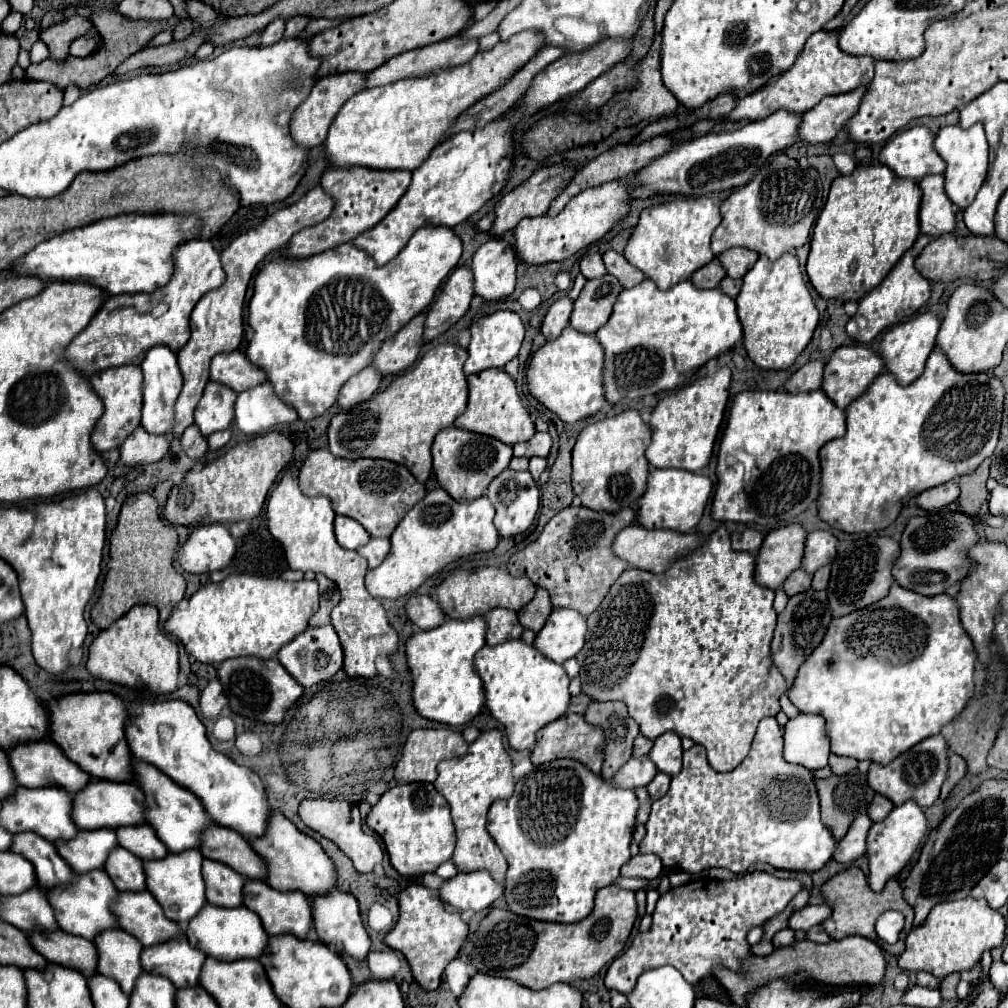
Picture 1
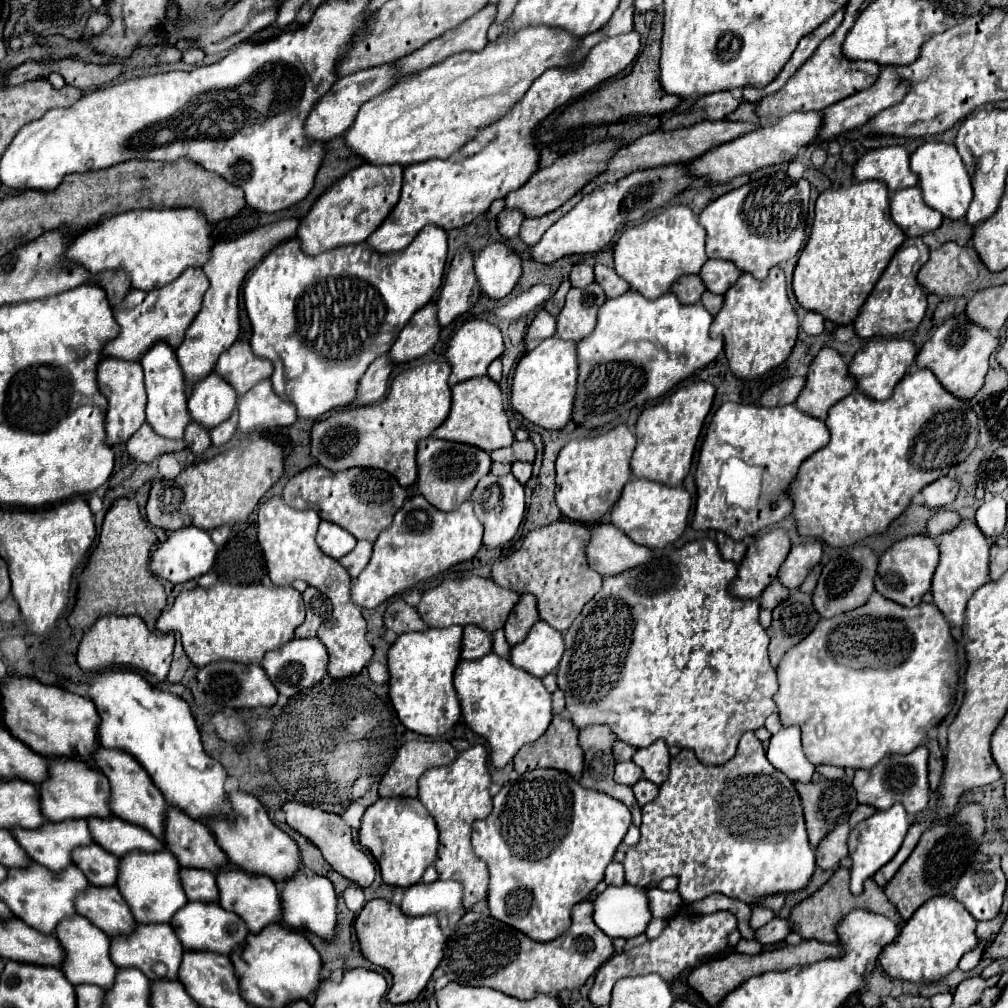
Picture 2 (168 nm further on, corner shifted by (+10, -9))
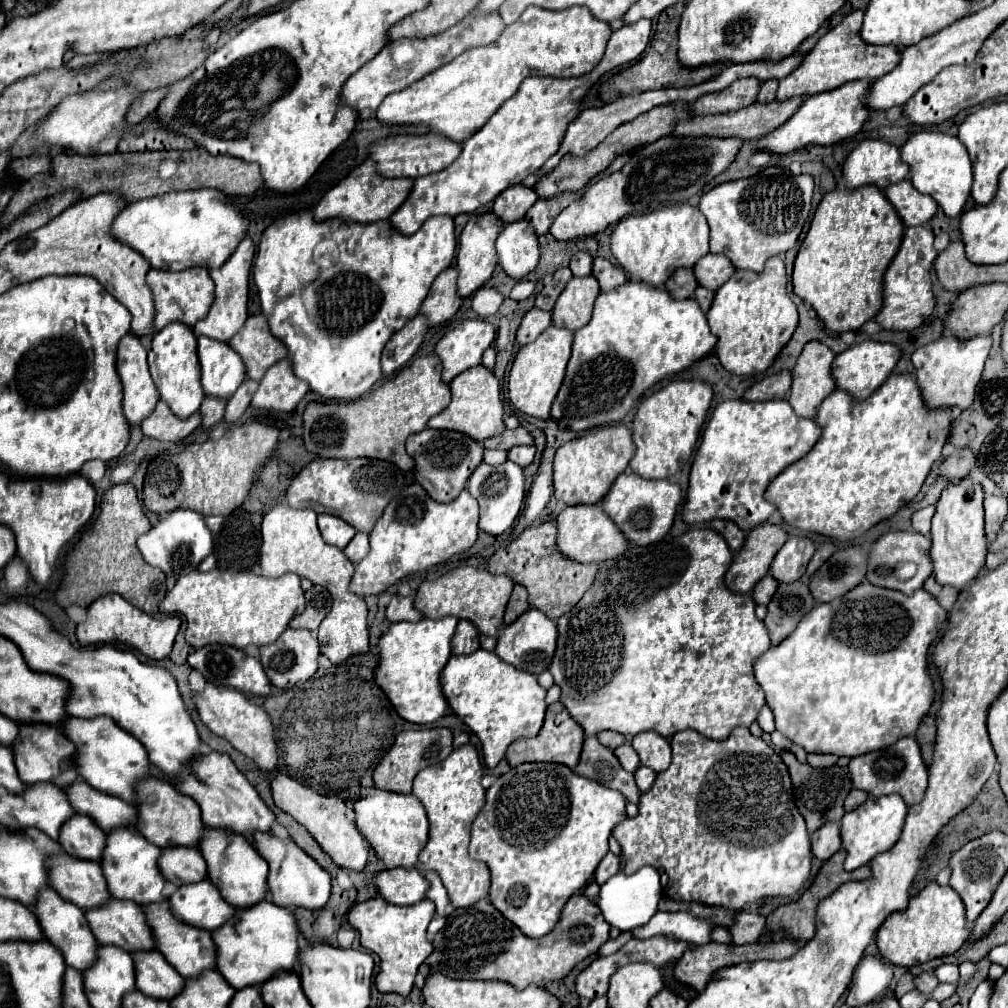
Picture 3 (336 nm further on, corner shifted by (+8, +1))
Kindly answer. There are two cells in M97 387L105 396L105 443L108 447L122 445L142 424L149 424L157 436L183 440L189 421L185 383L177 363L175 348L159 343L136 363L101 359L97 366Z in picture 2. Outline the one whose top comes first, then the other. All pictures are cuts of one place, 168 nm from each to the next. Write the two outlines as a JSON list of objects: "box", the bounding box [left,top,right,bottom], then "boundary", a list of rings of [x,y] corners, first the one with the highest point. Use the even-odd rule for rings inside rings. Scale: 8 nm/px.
[{"box":[139,343,189,440],"boundary":[[[159,343],[149,350],[139,361],[143,369],[143,379],[147,394],[145,424],[149,424],[157,436],[168,440],[183,440],[189,421],[185,383],[181,368],[177,363],[175,348]]]},{"box":[97,359,147,447],"boundary":[[[101,359],[97,366],[97,387],[105,396],[105,443],[108,447],[122,445],[145,423],[147,394],[140,362],[127,363],[116,359]]]}]

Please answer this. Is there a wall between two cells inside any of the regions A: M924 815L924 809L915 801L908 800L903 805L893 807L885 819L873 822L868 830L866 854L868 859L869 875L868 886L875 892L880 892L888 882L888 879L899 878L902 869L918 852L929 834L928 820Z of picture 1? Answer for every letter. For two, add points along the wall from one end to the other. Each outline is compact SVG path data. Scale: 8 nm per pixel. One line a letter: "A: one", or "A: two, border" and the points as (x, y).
A: one

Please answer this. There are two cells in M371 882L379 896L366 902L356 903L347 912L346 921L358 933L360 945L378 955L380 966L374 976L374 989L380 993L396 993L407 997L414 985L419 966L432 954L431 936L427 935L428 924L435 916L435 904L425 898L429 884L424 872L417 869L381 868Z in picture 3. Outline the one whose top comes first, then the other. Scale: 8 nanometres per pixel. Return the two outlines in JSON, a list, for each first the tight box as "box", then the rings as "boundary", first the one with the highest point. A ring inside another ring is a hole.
[{"box":[371,868,429,906],"boundary":[[[381,868],[371,882],[378,890],[377,894],[389,904],[407,906],[424,900],[429,884],[424,872],[417,869]]]},{"box":[346,896,435,997],"boundary":[[[380,896],[370,897],[366,902],[356,903],[347,912],[346,921],[358,933],[360,945],[378,955],[380,966],[374,976],[374,989],[380,993],[396,993],[407,997],[414,985],[419,966],[432,954],[431,936],[427,935],[428,924],[435,916],[435,904],[430,899],[407,906],[389,904]]]}]

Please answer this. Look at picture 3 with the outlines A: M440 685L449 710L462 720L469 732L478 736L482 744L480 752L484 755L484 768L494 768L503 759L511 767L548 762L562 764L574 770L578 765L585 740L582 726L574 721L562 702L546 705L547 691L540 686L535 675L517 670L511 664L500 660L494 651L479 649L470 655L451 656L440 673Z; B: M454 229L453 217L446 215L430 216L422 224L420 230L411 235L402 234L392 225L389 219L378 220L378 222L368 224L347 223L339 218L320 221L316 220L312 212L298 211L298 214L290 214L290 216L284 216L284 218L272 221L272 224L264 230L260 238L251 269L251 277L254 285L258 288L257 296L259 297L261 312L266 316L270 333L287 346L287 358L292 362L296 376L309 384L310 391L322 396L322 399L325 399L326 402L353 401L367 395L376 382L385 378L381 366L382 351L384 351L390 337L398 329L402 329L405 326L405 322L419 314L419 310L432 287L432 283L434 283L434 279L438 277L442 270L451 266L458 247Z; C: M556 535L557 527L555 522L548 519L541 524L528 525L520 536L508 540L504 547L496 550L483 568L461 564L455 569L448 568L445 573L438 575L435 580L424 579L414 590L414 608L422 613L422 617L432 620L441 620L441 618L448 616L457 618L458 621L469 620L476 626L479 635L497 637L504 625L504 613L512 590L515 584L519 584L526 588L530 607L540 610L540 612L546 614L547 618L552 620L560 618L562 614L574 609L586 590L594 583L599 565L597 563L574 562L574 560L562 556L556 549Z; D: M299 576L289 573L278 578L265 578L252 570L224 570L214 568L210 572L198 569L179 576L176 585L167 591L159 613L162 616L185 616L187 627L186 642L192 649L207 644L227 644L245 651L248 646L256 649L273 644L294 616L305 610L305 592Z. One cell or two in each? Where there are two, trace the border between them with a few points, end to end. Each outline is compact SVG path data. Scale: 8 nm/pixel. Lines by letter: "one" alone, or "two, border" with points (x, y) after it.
A: two, border (547, 705), (537, 734), (515, 740), (506, 749), (505, 758)
B: one
C: two, border (483, 566), (491, 573), (505, 573), (515, 583)
D: one

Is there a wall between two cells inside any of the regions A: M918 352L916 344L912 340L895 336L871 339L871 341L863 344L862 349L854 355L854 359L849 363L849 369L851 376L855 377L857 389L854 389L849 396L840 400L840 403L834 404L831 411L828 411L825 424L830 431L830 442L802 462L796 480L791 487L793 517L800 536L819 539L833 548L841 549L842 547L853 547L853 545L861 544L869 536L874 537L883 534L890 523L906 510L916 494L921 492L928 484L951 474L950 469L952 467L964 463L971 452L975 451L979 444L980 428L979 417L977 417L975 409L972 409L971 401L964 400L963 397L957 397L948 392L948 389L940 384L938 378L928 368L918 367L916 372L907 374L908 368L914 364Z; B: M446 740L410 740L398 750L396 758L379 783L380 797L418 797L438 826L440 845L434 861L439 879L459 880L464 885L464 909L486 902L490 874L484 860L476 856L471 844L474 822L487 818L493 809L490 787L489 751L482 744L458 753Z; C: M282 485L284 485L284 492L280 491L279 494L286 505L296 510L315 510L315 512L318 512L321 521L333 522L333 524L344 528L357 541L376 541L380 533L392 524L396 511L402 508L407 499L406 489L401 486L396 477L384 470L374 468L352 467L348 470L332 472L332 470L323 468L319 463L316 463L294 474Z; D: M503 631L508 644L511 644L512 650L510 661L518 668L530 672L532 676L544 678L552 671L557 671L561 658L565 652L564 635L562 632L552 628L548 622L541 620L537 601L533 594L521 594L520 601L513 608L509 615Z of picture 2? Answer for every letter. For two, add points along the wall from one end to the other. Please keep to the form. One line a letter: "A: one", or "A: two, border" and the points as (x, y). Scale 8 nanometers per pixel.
A: two, border (906, 373), (886, 399), (875, 399), (864, 391), (856, 389)
B: two, border (458, 753), (450, 763), (430, 767), (418, 779), (417, 796)
C: one
D: two, border (540, 620), (529, 630), (524, 639), (512, 647)

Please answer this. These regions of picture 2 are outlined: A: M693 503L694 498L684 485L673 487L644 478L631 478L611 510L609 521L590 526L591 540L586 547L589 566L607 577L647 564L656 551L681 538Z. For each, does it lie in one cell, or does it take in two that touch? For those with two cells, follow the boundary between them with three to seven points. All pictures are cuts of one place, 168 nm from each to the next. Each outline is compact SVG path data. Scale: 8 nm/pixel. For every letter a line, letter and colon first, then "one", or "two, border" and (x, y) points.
A: two, border (609, 522), (613, 523), (633, 541), (656, 550)

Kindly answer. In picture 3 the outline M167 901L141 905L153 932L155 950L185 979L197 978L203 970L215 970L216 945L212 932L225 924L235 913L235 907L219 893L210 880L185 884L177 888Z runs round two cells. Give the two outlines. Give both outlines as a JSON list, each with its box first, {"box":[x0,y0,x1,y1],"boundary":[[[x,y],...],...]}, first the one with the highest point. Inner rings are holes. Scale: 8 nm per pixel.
[{"box":[168,880,235,933],"boundary":[[[210,880],[185,884],[177,888],[168,901],[174,916],[210,933],[220,928],[235,913],[235,907],[219,893]]]},{"box":[141,901,216,979],"boundary":[[[169,901],[141,905],[153,932],[155,950],[185,979],[197,978],[203,970],[215,970],[216,945],[208,930],[196,928],[174,916]]]}]

